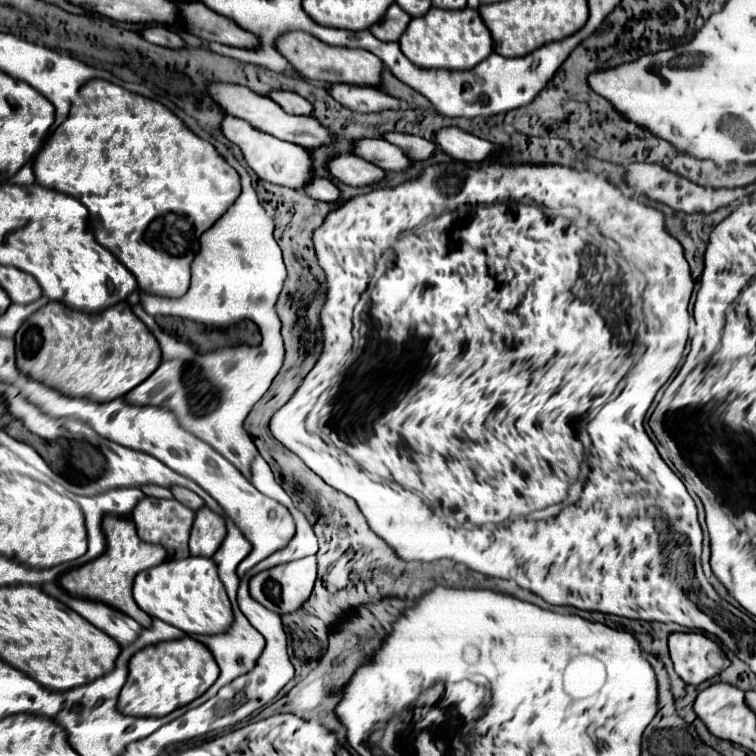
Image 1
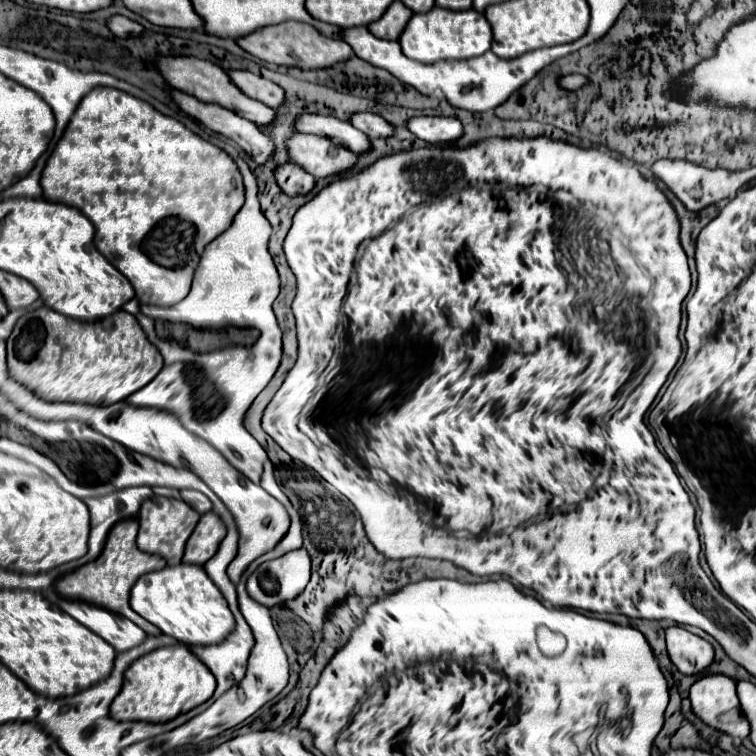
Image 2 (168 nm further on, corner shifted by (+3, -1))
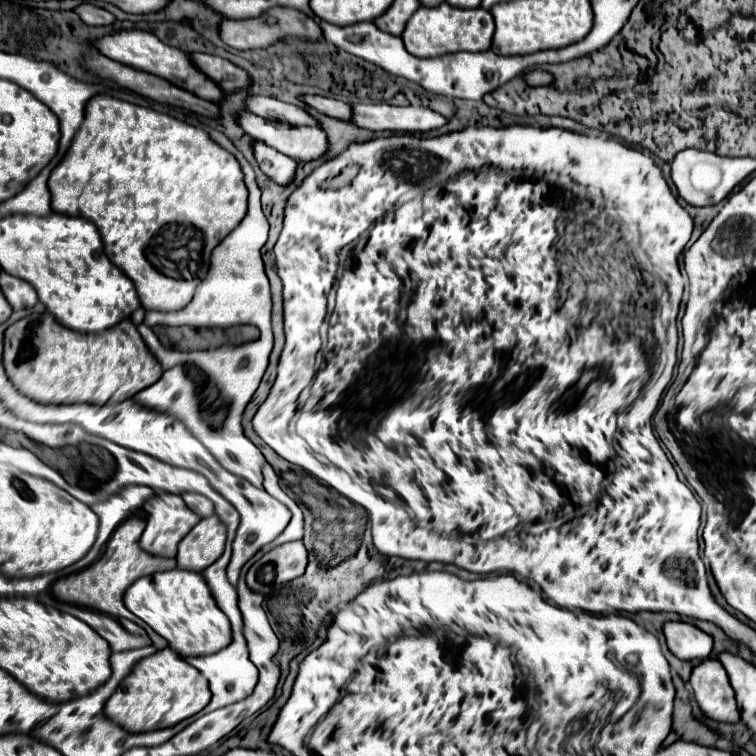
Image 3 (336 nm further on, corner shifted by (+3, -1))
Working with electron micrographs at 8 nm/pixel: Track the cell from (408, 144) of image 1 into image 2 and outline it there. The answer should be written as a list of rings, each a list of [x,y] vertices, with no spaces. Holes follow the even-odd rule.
[[[354,112],[348,122],[364,132],[368,138],[388,138],[394,132],[394,128],[380,114],[374,112]]]

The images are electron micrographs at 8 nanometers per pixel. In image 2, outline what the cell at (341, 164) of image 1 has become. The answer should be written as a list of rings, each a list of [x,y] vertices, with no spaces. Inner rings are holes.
[[[294,132],[290,134],[286,148],[290,160],[300,164],[314,178],[338,174],[356,162],[354,152],[344,146],[336,146],[328,138],[316,134]]]

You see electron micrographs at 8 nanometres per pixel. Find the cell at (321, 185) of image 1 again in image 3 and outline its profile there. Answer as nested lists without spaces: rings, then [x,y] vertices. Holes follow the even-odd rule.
[[[254,142],[254,154],[260,164],[260,170],[276,184],[290,184],[294,180],[296,168],[298,168],[296,160],[276,152],[274,148],[270,148],[262,142]]]

